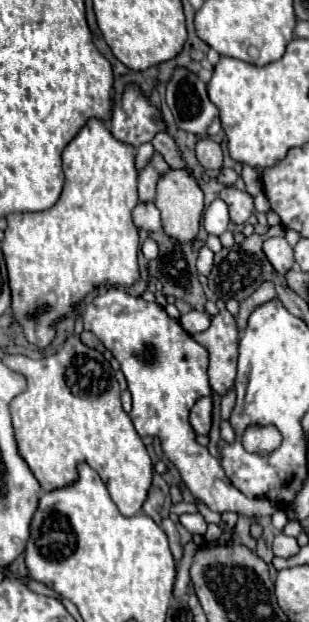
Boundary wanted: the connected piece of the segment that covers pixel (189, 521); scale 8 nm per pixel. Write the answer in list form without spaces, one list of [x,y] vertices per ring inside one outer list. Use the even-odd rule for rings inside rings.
[[[194,513],[194,515],[180,515],[180,523],[192,533],[192,535],[202,535],[206,533],[206,521],[200,513]]]

